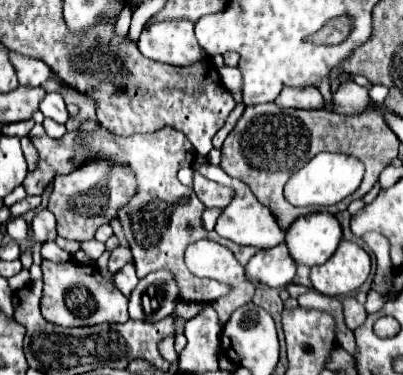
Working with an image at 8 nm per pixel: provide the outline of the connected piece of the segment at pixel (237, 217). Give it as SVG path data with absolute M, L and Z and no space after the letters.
M210 162L200 164L200 166L196 168L196 172L202 174L204 178L208 178L208 180L216 180L216 182L220 182L220 184L230 186L230 188L236 190L234 200L232 200L232 202L226 206L226 210L220 214L220 218L218 218L218 222L216 222L216 228L214 228L222 238L228 238L228 240L232 240L232 242L236 242L236 244L242 244L242 246L254 246L254 248L260 248L260 250L272 248L272 246L276 246L276 244L280 244L280 242L284 240L286 234L284 234L284 230L280 228L280 224L276 222L276 216L272 214L272 210L266 208L264 204L260 204L260 202L252 196L250 188L248 188L242 180L228 176L220 166L214 166L214 164L210 164Z

